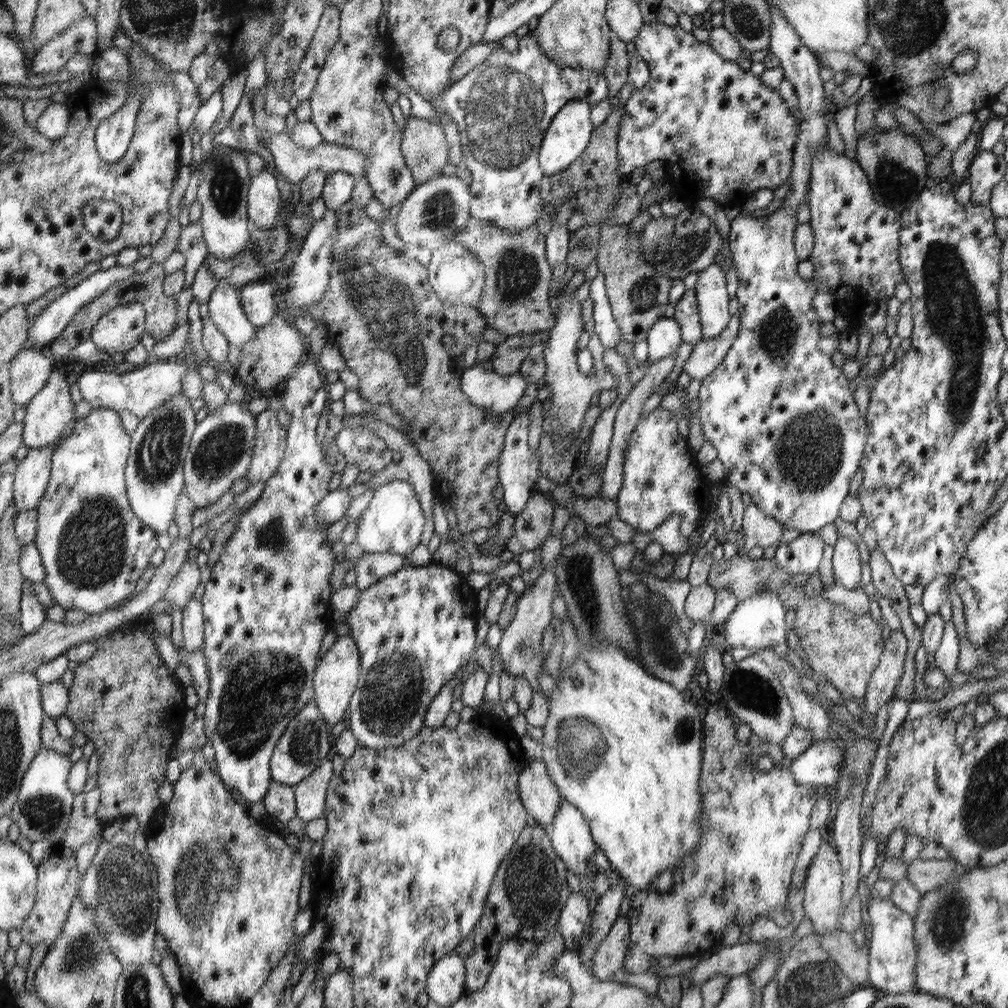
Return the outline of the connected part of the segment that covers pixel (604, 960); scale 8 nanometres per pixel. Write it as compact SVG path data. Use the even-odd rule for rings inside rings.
M620 915L593 955L592 969L596 980L610 981L611 975L623 967L629 950L630 934L627 916Z

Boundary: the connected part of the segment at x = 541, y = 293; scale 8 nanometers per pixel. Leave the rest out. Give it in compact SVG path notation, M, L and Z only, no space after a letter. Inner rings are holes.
M471 216L465 231L456 231L453 240L462 242L484 266L484 287L478 309L487 326L508 337L533 335L554 327L554 308L548 300L553 268L548 263L546 237L538 231L536 223L514 233L492 225L492 221Z

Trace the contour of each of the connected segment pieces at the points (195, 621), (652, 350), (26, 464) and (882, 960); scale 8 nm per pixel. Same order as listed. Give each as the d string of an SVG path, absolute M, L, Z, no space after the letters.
M195 595L186 603L182 614L184 652L198 651L203 648L205 616L202 614L202 603Z
M664 316L651 328L646 342L649 348L648 360L650 363L666 358L676 352L683 342L680 324L673 318Z
M29 448L26 458L17 464L13 501L19 511L38 507L50 483L55 448Z
M874 898L869 901L868 930L870 968L870 986L883 994L898 994L918 991L916 988L915 922L904 910L897 908L893 901L886 898Z

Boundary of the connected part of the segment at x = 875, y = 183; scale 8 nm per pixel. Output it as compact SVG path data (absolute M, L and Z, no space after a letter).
M884 129L882 134L866 132L858 138L855 157L871 181L876 200L901 214L917 201L919 193L926 186L928 154L924 153L922 144L913 136L894 129Z

